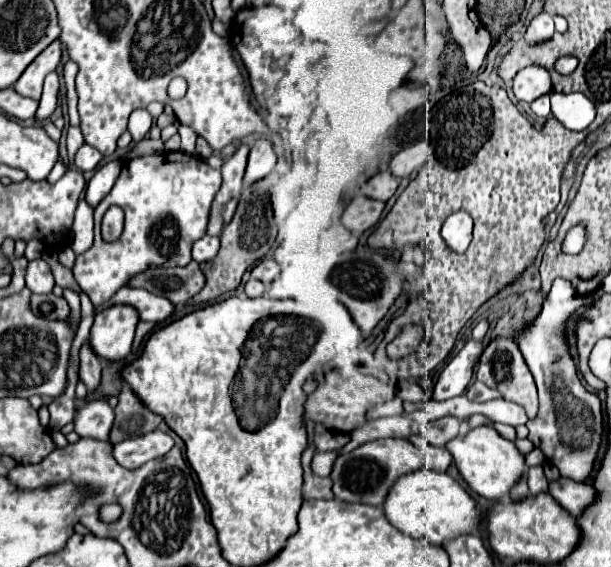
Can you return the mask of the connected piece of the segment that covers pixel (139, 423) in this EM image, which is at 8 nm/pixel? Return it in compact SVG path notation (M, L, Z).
M120 391L118 399L120 401L114 409L116 421L114 421L114 427L110 431L112 445L116 445L124 439L136 437L136 435L146 435L160 425L162 417L150 413L132 391Z

